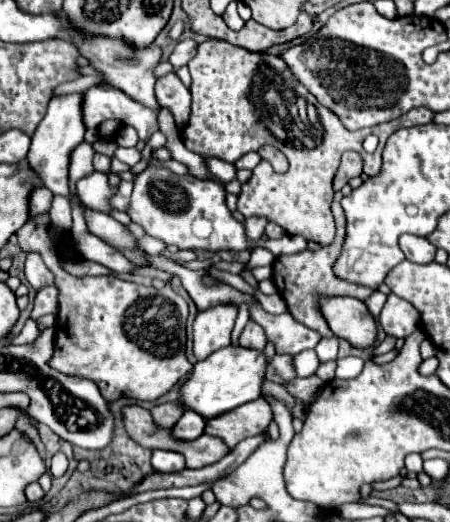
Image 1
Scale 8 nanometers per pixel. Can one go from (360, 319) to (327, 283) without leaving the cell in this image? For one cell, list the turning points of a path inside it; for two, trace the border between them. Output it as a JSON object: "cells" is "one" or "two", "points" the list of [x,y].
{"cells":"two","points":[[334,335],[327,322],[325,322],[323,315],[319,312],[319,296],[348,296],[364,301]]}

